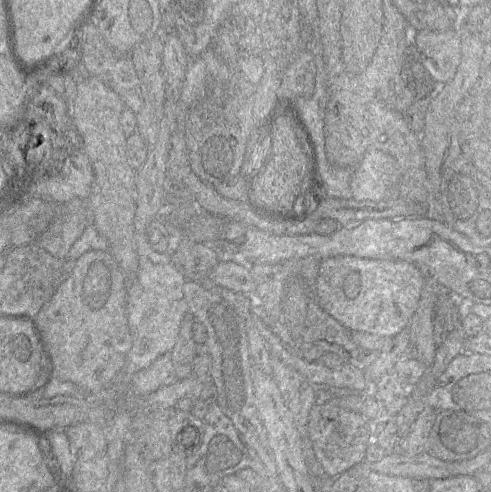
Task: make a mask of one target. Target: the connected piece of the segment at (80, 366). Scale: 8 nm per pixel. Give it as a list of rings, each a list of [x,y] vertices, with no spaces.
[[[91,250],[75,261],[70,276],[36,316],[43,343],[54,364],[54,377],[75,383],[84,393],[94,394],[121,374],[132,347],[126,310],[127,291],[127,277],[109,251]]]

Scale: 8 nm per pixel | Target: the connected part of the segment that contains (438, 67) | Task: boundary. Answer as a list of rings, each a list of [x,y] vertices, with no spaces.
[[[454,28],[442,32],[431,30],[418,31],[415,46],[420,54],[421,64],[435,82],[448,83],[454,78],[461,60],[460,35]]]

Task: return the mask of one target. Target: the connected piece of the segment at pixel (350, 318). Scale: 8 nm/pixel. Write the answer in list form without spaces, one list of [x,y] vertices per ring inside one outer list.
[[[335,256],[320,261],[315,296],[321,308],[350,331],[393,338],[408,327],[424,286],[425,276],[413,263]]]

